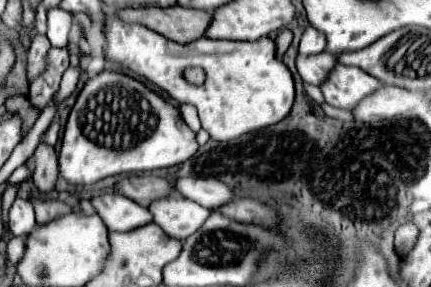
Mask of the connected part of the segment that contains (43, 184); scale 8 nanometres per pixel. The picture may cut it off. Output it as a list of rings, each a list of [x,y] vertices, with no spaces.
[[[39,142],[39,146],[35,148],[33,154],[33,162],[35,162],[35,170],[33,170],[33,182],[39,188],[39,192],[49,192],[55,188],[55,180],[59,176],[57,168],[57,152],[53,146]]]

